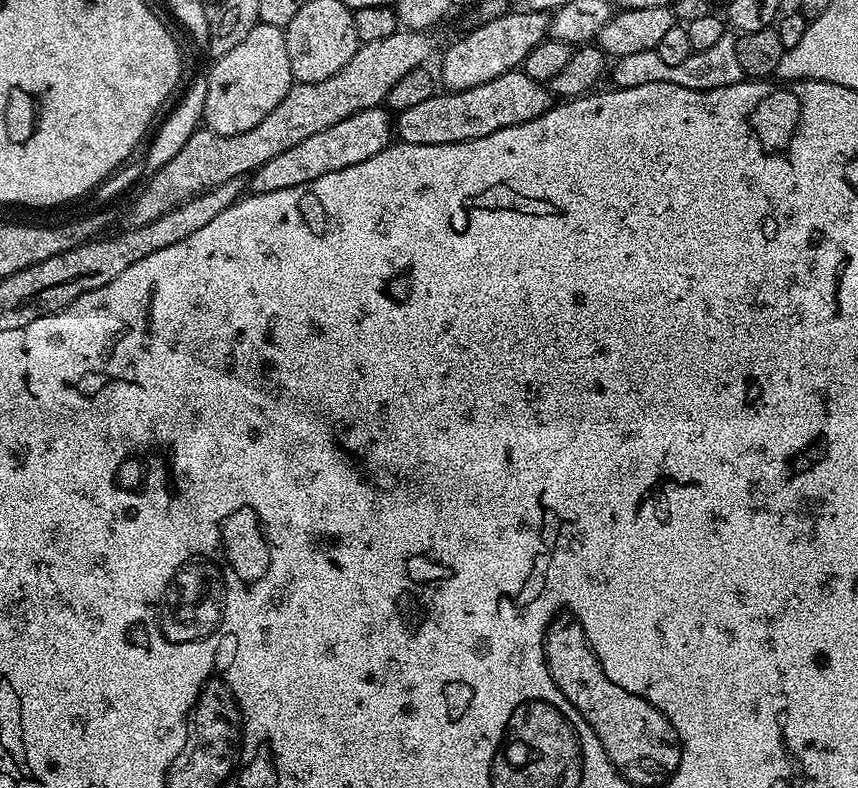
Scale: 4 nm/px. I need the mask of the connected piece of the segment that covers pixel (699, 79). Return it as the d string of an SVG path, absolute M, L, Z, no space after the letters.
M726 32L722 37L718 38L715 45L711 45L707 50L700 50L692 52L689 58L685 61L678 63L675 66L670 66L668 62L664 62L658 56L656 50L654 51L642 51L641 53L630 54L619 57L615 61L614 72L610 76L613 76L613 83L620 88L633 88L634 86L644 86L651 82L670 82L672 85L683 86L690 90L702 90L705 92L710 89L721 89L722 86L739 84L745 77L744 71L739 65L738 54L736 50L736 36L733 33Z

